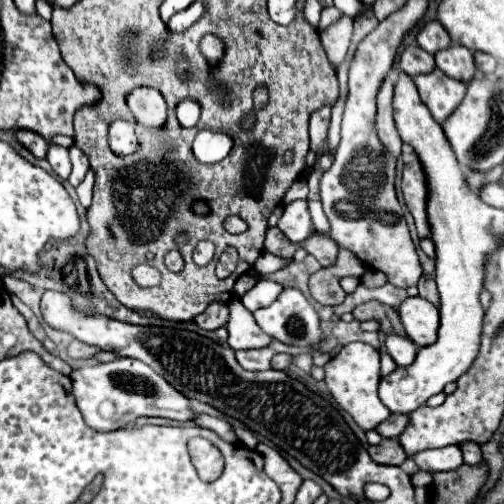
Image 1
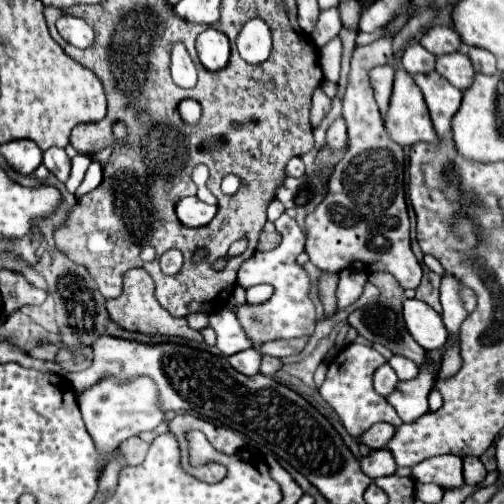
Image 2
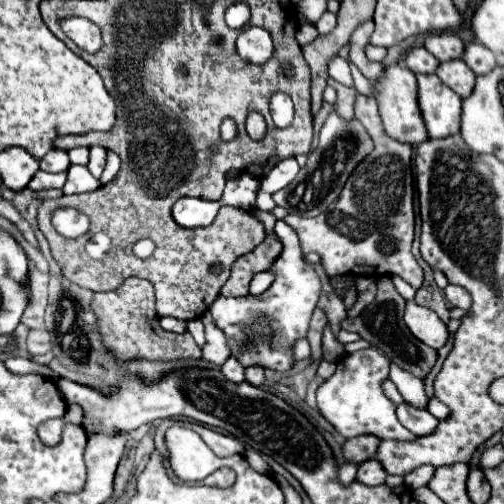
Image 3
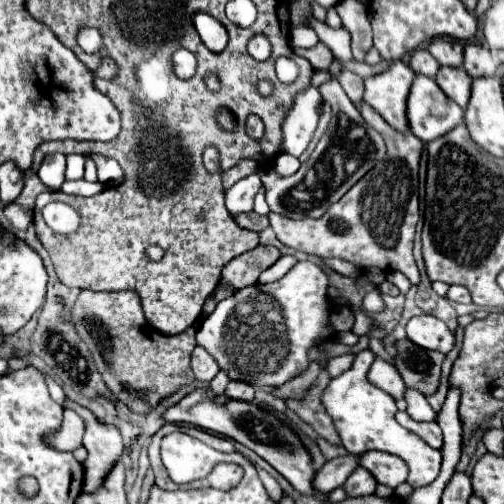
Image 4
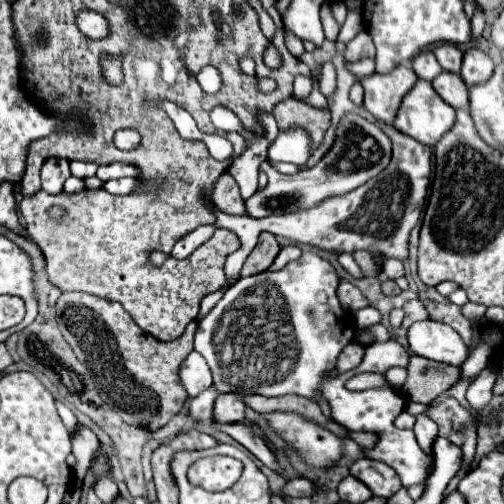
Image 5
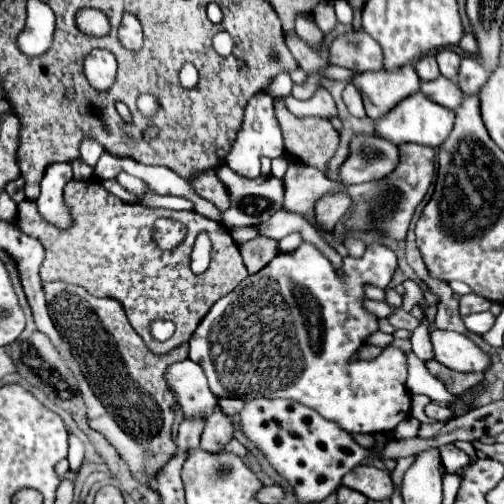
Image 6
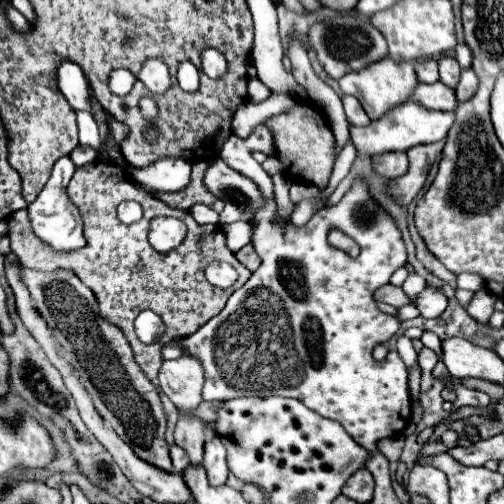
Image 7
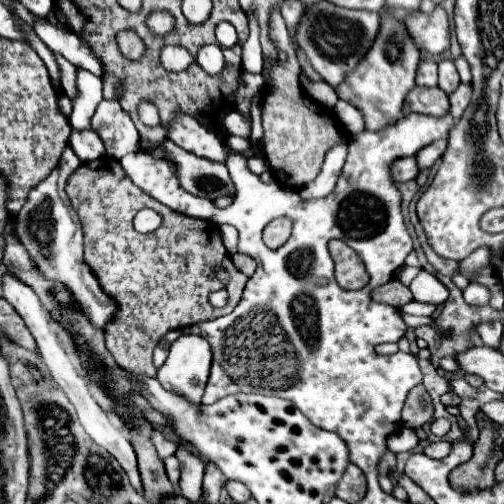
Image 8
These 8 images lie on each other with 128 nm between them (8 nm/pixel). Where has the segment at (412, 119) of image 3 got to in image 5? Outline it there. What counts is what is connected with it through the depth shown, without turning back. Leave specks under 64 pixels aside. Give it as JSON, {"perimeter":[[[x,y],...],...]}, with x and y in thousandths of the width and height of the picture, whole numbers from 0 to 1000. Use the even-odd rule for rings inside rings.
{"perimeter":[[[690,24],[690,36],[687,44],[679,48],[675,56],[675,67],[671,67],[671,79],[675,83],[690,83],[690,75],[702,75],[710,63],[718,60],[718,28],[714,24]],[[810,127],[786,131],[770,147],[738,147],[718,159],[726,218],[766,246],[778,246],[798,194],[821,171],[829,151]]]}

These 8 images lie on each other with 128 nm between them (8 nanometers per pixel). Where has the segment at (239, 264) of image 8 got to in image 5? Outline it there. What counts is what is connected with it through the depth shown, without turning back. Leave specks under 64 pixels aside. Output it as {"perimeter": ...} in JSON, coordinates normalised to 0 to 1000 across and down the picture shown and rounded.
{"perimeter":[[[520,460],[508,492],[496,500],[496,508],[484,520],[484,532],[476,536],[476,548],[488,552],[488,548],[504,548],[504,544],[524,540],[544,520],[552,500],[556,500],[556,488],[552,488],[548,472],[536,460]]]}

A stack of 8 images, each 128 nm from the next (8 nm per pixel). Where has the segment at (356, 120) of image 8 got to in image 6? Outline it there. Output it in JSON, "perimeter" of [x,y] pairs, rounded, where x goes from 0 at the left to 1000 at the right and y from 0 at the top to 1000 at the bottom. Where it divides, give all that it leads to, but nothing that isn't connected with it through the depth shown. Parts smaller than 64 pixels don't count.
{"perimeter":[[[690,167],[690,171],[683,175],[683,206],[687,206],[687,214],[694,218],[694,226],[702,226],[702,230],[710,230],[710,234],[726,230],[714,179],[702,175],[702,167]]]}

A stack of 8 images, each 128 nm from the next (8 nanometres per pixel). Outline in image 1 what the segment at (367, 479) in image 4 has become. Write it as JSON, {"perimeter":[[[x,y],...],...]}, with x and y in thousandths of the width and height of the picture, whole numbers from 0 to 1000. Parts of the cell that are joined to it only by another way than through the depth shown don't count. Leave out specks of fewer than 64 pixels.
{"perimeter":[[[758,873],[746,885],[730,885],[730,901],[738,905],[742,917],[774,921],[774,925],[794,925],[806,913],[802,889],[794,889],[786,873]]]}

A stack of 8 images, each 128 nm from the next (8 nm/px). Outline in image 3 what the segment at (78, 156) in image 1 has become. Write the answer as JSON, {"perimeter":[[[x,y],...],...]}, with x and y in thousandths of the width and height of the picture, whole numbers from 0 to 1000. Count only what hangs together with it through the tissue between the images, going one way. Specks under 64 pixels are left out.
{"perimeter":[[[143,325],[135,333],[135,353],[127,365],[127,385],[163,385],[163,381],[179,381],[198,373],[198,357],[190,357],[187,349],[179,349],[179,337],[171,329],[159,325]]]}

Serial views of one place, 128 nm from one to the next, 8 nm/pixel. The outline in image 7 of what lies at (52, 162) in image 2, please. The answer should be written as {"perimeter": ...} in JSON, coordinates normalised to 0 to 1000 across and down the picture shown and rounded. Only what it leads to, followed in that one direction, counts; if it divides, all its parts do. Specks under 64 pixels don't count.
{"perimeter":[[[135,310],[119,313],[99,345],[99,357],[91,361],[91,369],[83,373],[83,381],[75,385],[75,393],[56,405],[56,425],[60,425],[60,440],[67,452],[67,464],[87,476],[91,484],[99,484],[107,496],[143,496],[143,492],[163,492],[167,468],[163,468],[163,433],[155,413],[139,401],[139,393],[131,381],[143,345],[147,345],[147,325]]]}

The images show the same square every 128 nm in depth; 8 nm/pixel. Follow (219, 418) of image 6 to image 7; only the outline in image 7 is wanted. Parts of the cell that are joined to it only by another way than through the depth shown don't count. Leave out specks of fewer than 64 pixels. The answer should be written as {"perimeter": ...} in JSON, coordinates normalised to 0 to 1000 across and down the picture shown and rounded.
{"perimeter":[[[421,865],[421,873],[409,873],[405,881],[405,925],[413,937],[413,952],[425,964],[437,964],[452,948],[452,921],[448,921],[448,897],[437,865]]]}

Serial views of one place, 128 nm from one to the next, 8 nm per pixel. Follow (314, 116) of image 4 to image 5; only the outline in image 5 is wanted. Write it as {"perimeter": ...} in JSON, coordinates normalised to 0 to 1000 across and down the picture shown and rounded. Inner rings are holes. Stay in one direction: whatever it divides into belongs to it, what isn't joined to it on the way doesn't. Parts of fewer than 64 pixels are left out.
{"perimeter":[[[593,149],[581,163],[581,187],[591,198],[611,194],[621,177],[621,161],[617,153]],[[571,254],[571,262],[556,262],[532,298],[536,321],[579,321],[603,329],[611,310],[615,278],[611,266],[603,266],[603,254]]]}

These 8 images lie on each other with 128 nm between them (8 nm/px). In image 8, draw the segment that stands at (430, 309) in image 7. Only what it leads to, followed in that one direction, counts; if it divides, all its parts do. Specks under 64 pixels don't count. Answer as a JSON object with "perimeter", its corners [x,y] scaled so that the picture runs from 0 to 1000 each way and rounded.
{"perimeter":[[[841,536],[817,556],[813,579],[821,583],[825,599],[857,603],[857,607],[873,607],[889,593],[885,567],[877,567],[861,544],[849,544]]]}

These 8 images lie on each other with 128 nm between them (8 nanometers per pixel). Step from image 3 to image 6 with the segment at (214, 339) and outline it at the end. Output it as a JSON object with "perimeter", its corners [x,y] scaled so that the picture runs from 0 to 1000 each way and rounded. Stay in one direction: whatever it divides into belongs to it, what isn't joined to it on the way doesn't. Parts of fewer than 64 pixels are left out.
{"perimeter":[[[381,714],[341,722],[329,738],[329,758],[353,790],[365,825],[413,825],[413,817],[421,817],[433,798],[433,790],[413,770],[405,734]]]}

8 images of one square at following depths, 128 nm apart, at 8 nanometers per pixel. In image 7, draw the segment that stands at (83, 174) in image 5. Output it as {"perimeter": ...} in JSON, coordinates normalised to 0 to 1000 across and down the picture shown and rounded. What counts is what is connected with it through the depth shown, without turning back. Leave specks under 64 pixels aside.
{"perimeter":[[[151,222],[155,226],[155,254],[159,254],[159,286],[179,286],[179,294],[198,294],[198,262],[190,238],[175,222]]]}

